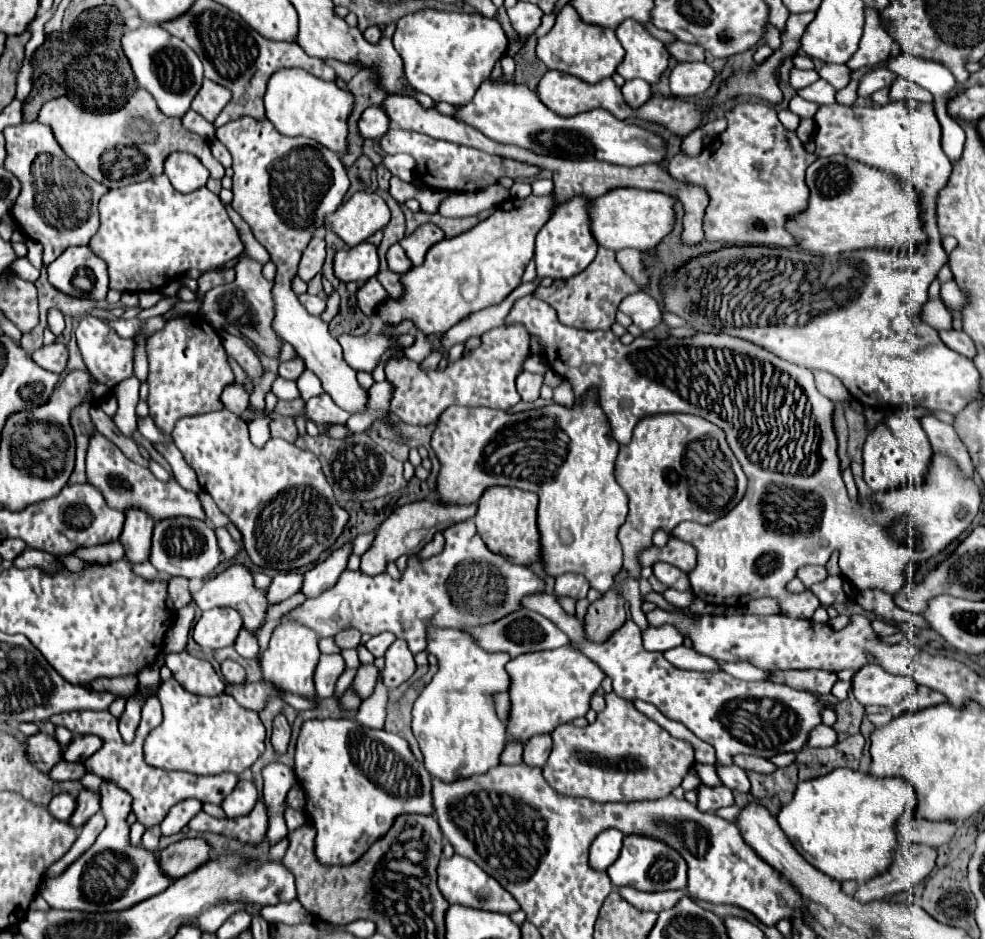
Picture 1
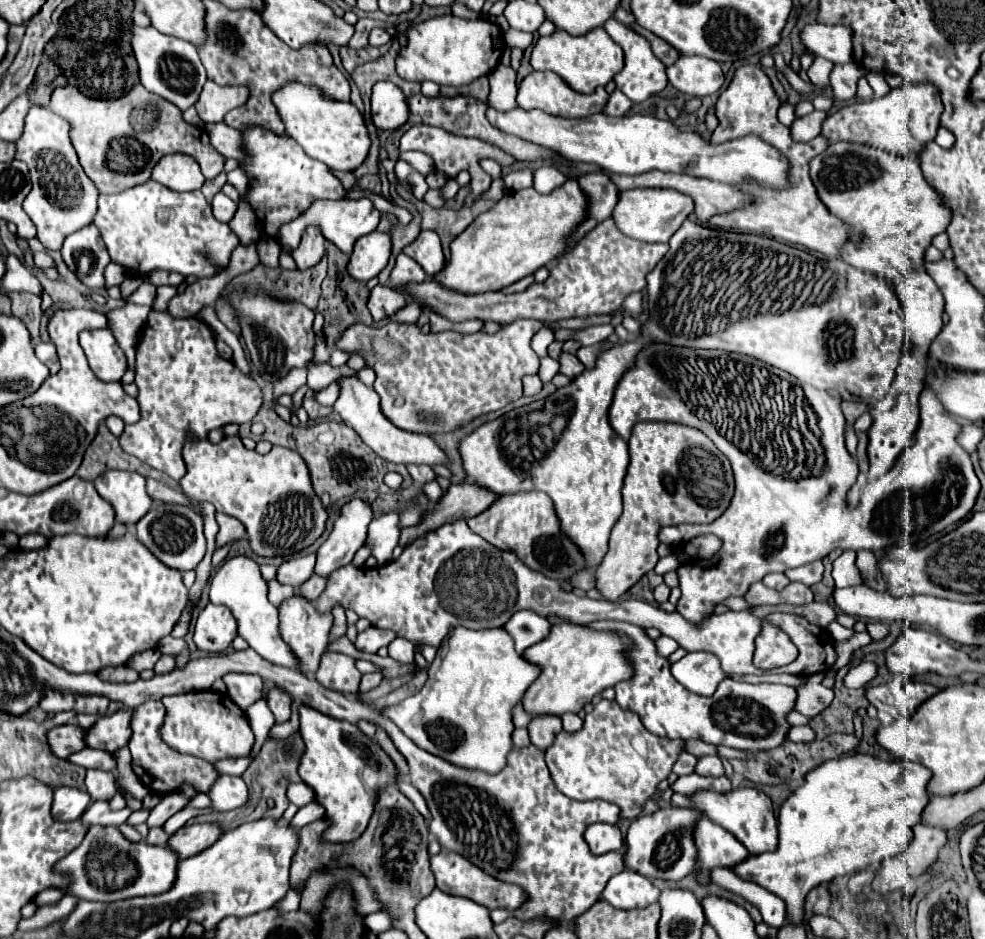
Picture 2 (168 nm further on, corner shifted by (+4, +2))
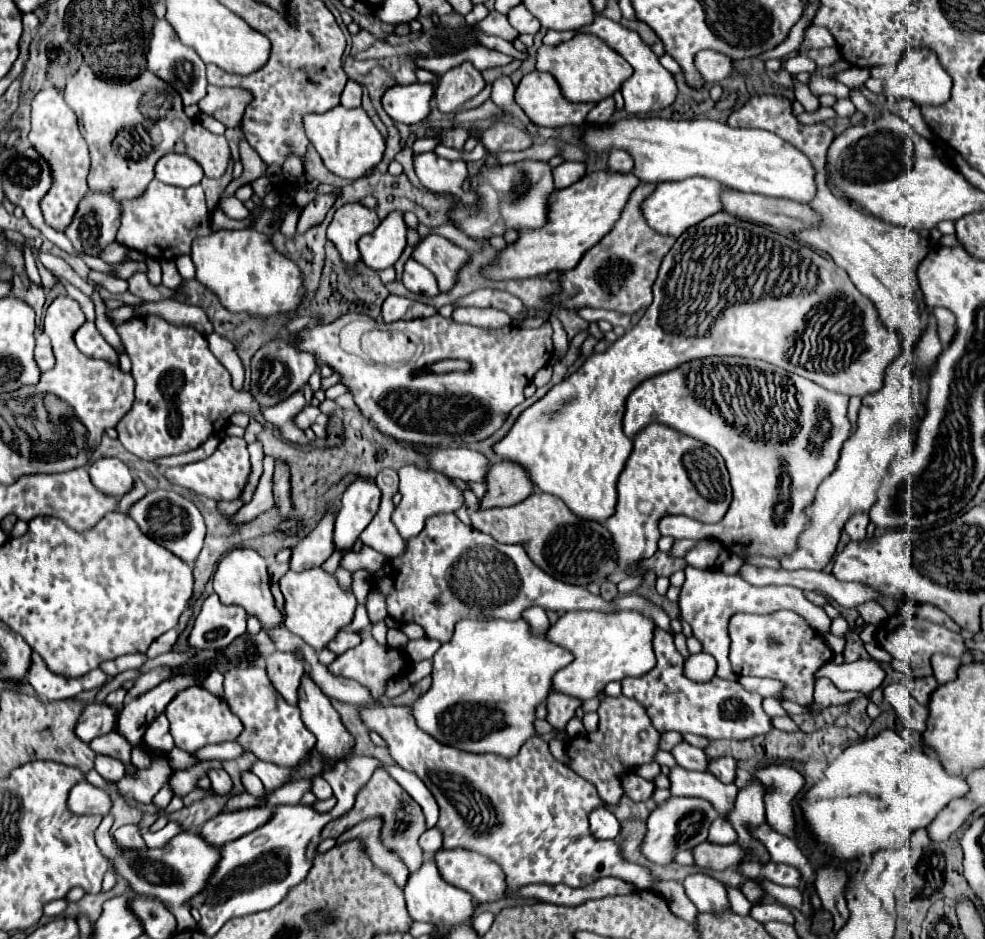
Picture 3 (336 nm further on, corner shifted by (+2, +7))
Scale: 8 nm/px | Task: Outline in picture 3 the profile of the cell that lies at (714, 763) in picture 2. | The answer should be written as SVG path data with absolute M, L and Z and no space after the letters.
M687 742L675 746L675 748L671 750L671 754L675 756L677 764L683 766L683 768L687 768L687 770L705 772L707 766L709 766L709 756L707 756L701 748L695 748L695 746L687 744Z

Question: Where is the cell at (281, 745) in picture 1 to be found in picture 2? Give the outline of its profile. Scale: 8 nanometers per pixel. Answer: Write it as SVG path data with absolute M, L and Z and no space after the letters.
M269 687L267 705L273 711L277 723L285 723L285 721L291 719L291 703L293 703L293 699L291 699L291 695L285 689Z

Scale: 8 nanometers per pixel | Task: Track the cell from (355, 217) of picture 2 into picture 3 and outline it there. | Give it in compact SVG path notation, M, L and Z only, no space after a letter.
M361 202L343 204L335 210L333 220L329 224L329 240L337 246L341 258L347 264L355 264L359 260L357 240L373 232L379 226L379 218L375 210L365 208Z

